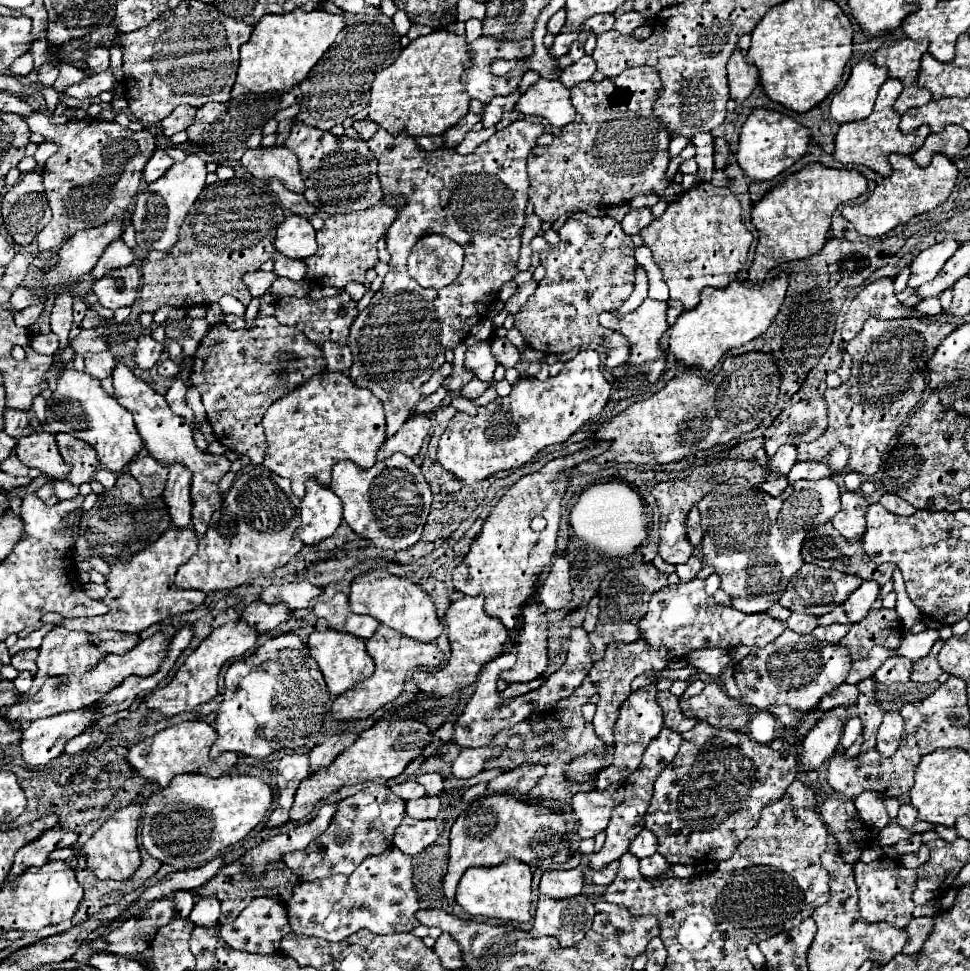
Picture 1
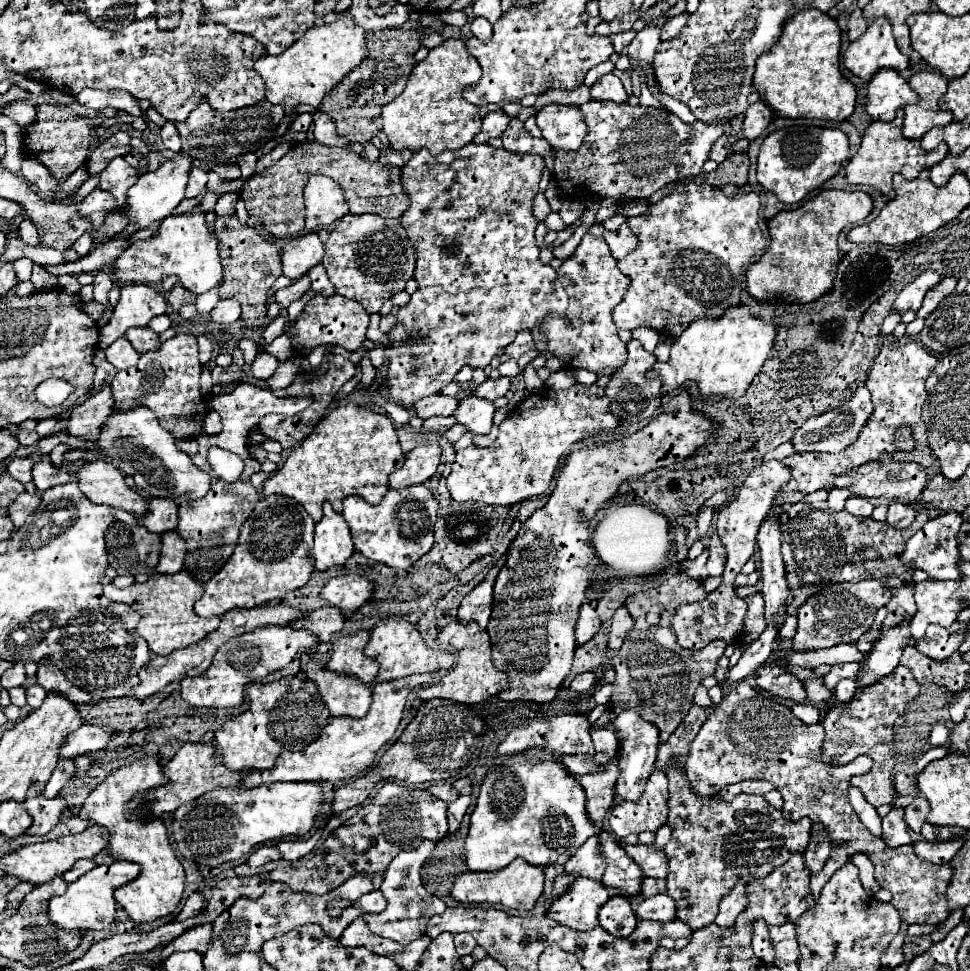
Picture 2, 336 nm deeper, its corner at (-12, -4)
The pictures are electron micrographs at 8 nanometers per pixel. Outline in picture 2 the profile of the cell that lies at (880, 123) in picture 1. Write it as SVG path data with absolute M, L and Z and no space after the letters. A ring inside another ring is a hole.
M898 110L896 118L890 122L882 122L876 120L868 126L864 138L862 138L862 146L856 152L856 156L848 162L846 166L846 180L850 184L866 184L866 186L874 186L880 194L894 198L894 190L892 190L892 176L896 172L900 172L906 180L916 178L916 174L920 174L926 168L936 166L938 162L942 162L942 158L948 154L948 146L938 144L936 150L932 152L924 152L918 140L906 140L902 136L902 120L904 120L904 112Z

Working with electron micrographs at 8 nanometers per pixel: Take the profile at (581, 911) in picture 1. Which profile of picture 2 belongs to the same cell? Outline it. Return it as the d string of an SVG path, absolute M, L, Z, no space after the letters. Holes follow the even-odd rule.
M578 878L572 884L572 890L554 902L548 916L572 930L592 930L598 926L598 910L608 900L610 892L602 882Z

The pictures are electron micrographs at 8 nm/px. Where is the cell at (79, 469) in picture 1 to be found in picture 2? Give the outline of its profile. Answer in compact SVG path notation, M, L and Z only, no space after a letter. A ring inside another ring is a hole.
M104 386L94 396L86 398L84 402L72 406L70 418L68 418L68 432L76 438L98 438L100 426L112 410L112 388Z

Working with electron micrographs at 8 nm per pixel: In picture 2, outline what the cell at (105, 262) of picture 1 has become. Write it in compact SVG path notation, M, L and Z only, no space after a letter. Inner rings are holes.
M98 272L96 276L94 276L94 300L96 302L100 302L100 304L106 304L108 302L108 290L112 288L112 280L110 280L110 276L108 274L104 274L104 272Z

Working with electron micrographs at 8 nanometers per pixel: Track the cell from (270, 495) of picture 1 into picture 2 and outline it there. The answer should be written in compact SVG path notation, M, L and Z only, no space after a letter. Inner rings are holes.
M284 496L262 498L244 522L230 562L204 586L204 596L196 602L194 612L200 618L224 616L234 608L254 608L270 600L282 600L288 592L302 588L314 572L314 562L308 556L312 536L314 520L298 502Z

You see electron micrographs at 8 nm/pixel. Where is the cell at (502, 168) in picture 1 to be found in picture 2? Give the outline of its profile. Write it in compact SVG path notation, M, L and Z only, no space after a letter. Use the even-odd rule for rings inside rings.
M468 144L464 146L460 152L444 152L438 156L432 156L428 150L420 150L412 154L412 160L402 168L402 186L404 190L408 190L410 196L410 208L402 214L400 222L408 232L408 238L412 238L412 244L416 246L416 272L414 278L418 280L420 288L418 292L412 294L410 304L402 306L398 312L398 326L394 328L394 332L390 332L390 340L392 340L392 348L386 348L388 354L388 376L386 376L386 392L396 400L396 404L400 406L412 406L414 402L418 402L424 396L436 394L440 392L446 384L452 382L454 374L462 368L462 366L470 366L470 368L486 368L490 364L490 360L494 358L494 354L500 348L506 348L514 336L522 330L532 330L534 326L540 326L544 322L544 318L558 314L564 316L568 310L568 294L566 290L560 286L558 278L556 278L556 270L550 264L542 264L538 254L538 246L534 240L534 230L538 226L534 214L532 214L532 198L538 192L538 182L542 178L546 164L544 158L538 154L514 154L510 150L496 150L488 144Z

